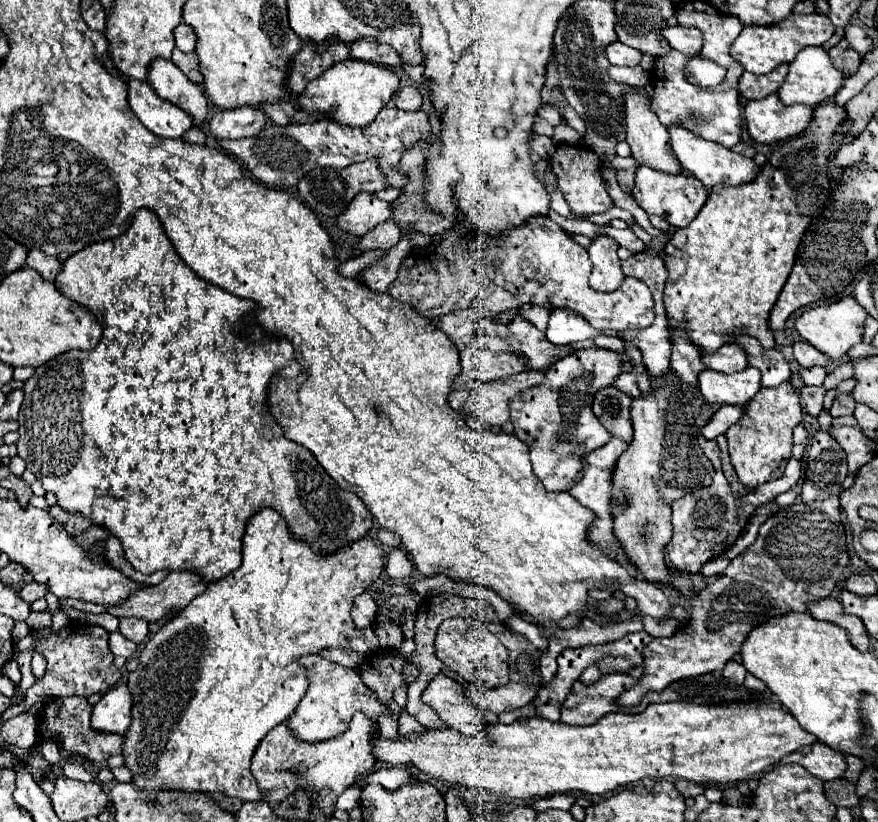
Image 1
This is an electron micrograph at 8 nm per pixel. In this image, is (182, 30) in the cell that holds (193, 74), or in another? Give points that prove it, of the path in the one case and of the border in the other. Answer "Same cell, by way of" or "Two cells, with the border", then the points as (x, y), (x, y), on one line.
Two cells, with the border (176, 47), (179, 50), (182, 50), (186, 53), (196, 52)

